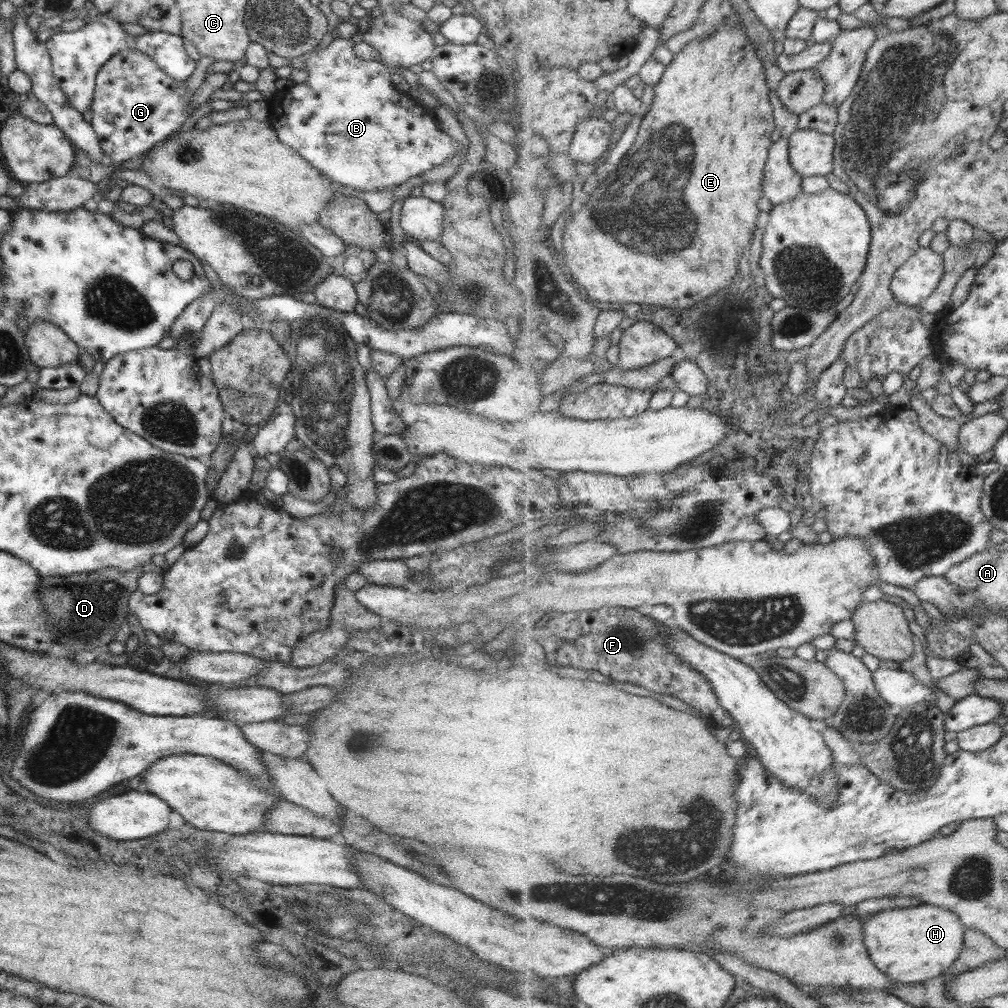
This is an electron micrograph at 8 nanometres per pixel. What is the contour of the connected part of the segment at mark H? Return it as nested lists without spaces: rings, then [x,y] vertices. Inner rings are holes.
[[[921,904],[874,914],[864,923],[865,945],[873,962],[899,983],[917,983],[941,976],[964,950],[966,927],[956,912]]]

